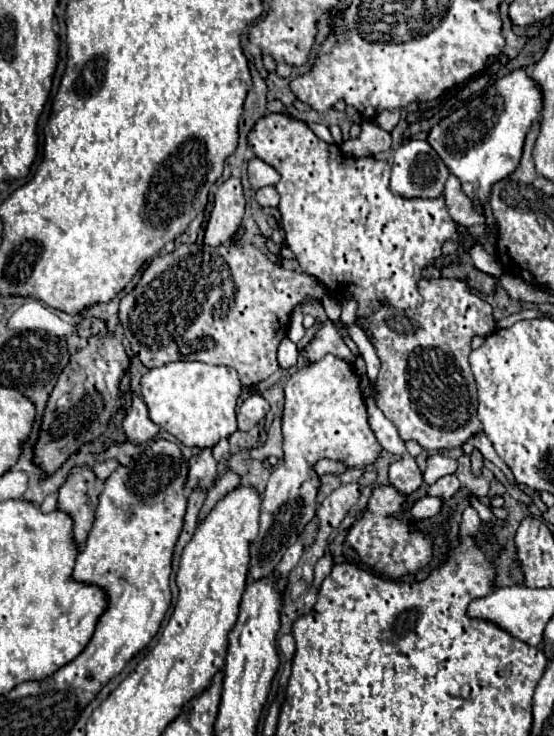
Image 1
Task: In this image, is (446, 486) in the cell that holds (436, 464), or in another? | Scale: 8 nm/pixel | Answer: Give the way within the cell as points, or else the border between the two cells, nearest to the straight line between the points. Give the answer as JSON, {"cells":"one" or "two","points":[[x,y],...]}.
{"cells":"two","points":[[426,486],[433,485],[435,481],[438,481],[441,477],[444,477],[445,475],[455,474]]}

